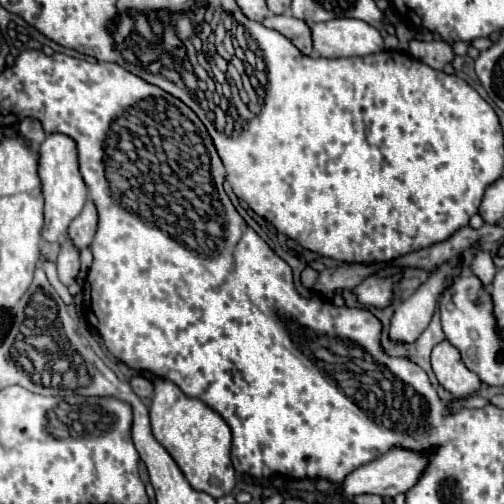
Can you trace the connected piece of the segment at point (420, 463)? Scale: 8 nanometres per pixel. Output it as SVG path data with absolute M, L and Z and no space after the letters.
M393 449L393 451L385 453L381 459L375 459L367 465L357 467L355 471L351 471L341 481L341 491L345 497L357 497L363 493L373 493L373 495L381 495L381 497L395 497L399 493L407 493L409 487L413 487L413 483L417 483L417 479L421 477L421 471L425 469L427 461L429 461L429 453L413 455L413 451Z

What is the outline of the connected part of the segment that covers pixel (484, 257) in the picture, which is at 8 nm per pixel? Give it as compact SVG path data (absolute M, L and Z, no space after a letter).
M483 249L477 251L475 259L471 261L471 269L473 269L473 273L475 273L485 285L489 285L489 283L493 281L495 267L493 267L493 261L489 259L489 253L485 253Z

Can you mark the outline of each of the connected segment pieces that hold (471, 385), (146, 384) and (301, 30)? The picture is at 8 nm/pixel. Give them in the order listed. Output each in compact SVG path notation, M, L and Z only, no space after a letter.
M443 341L433 349L431 365L439 385L459 399L471 397L481 387L481 379L465 367L461 353L449 341Z
M141 375L131 377L131 387L133 387L133 391L135 391L141 399L153 395L153 381L149 381L149 379L141 377Z
M269 15L263 21L265 27L279 31L285 35L303 55L313 55L313 39L311 39L311 29L305 21L289 17L289 15Z

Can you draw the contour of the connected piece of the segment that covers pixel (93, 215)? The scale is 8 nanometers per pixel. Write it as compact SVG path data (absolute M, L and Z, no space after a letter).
M87 201L83 211L71 221L69 237L77 245L77 249L85 249L91 245L97 231L97 209L93 201Z

